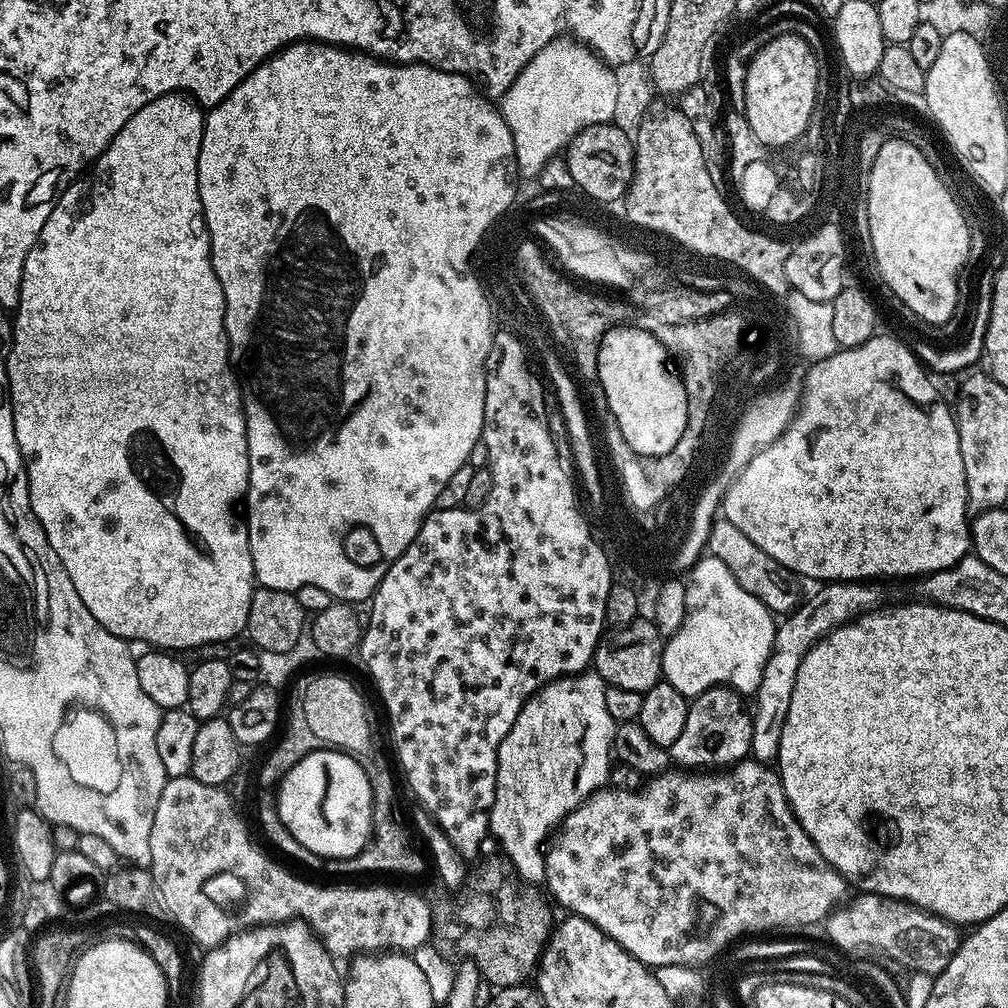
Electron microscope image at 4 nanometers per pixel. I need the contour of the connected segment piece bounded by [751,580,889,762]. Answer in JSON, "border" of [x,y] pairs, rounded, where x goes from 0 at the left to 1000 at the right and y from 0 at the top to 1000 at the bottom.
{"border":[[[831,575],[816,580],[814,587],[799,594],[788,607],[773,616],[766,649],[758,662],[758,672],[750,688],[750,702],[746,706],[745,749],[755,756],[769,755],[776,732],[776,720],[784,704],[784,691],[788,689],[788,673],[792,673],[792,661],[796,653],[813,635],[819,633],[828,623],[842,619],[861,607],[871,607],[882,598],[876,578],[852,575]]]}

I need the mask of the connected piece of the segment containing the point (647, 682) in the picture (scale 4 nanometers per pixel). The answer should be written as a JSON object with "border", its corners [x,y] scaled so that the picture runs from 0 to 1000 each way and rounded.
{"border":[[[632,613],[619,621],[596,631],[595,640],[591,643],[589,666],[598,673],[600,679],[617,685],[644,687],[650,679],[656,678],[657,649],[659,648],[660,632],[655,630],[646,614]]]}

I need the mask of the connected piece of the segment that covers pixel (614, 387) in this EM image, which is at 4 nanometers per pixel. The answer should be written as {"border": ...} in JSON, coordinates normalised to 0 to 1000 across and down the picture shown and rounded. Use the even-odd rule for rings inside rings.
{"border":[[[607,325],[595,340],[591,376],[603,400],[602,408],[606,416],[632,452],[649,453],[669,446],[683,422],[683,392],[657,339],[653,339],[644,329],[632,325]]]}

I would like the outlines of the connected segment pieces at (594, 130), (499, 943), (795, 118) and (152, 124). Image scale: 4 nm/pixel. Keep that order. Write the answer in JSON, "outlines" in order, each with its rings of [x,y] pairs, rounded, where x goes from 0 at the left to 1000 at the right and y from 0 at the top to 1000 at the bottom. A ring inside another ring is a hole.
{"outlines":[[[[606,121],[577,129],[563,142],[562,148],[562,160],[570,186],[598,204],[618,199],[619,191],[627,183],[630,156],[628,136],[618,132]]],[[[495,852],[486,854],[476,865],[477,875],[484,877],[484,889],[462,890],[460,902],[456,905],[456,917],[460,920],[460,926],[456,929],[456,940],[461,944],[459,947],[474,958],[479,975],[492,982],[519,977],[523,973],[520,971],[524,967],[525,971],[533,963],[540,939],[544,937],[544,930],[550,924],[549,898],[542,892],[541,886],[531,885],[528,882],[531,880],[528,879],[518,879],[516,870],[508,864],[508,858],[503,852]]],[[[785,34],[768,38],[751,50],[740,69],[739,105],[736,112],[743,121],[747,137],[759,148],[769,149],[787,143],[804,121],[810,95],[810,78],[814,68],[810,65],[810,56],[806,53],[807,45]]],[[[168,93],[153,97],[133,117],[113,133],[109,145],[94,161],[80,174],[67,184],[67,188],[58,196],[54,208],[50,208],[50,216],[46,216],[46,224],[42,224],[40,236],[35,244],[30,248],[30,252],[24,261],[24,271],[20,281],[20,300],[14,307],[14,320],[12,321],[12,340],[8,346],[6,354],[6,364],[8,366],[7,390],[12,399],[12,414],[14,415],[14,435],[18,438],[18,446],[24,455],[24,465],[28,471],[28,489],[30,490],[30,502],[32,508],[38,514],[54,550],[58,550],[58,558],[69,569],[69,577],[73,577],[73,585],[77,585],[77,593],[85,597],[85,605],[97,613],[97,617],[109,629],[128,637],[140,635],[143,641],[150,641],[155,645],[170,645],[172,648],[182,648],[182,643],[186,645],[194,644],[201,639],[222,637],[224,635],[237,632],[245,624],[246,610],[248,609],[248,597],[250,588],[254,586],[256,580],[252,569],[252,558],[248,554],[248,538],[246,537],[246,521],[234,509],[234,503],[239,503],[246,487],[246,475],[248,474],[248,450],[246,449],[246,439],[244,438],[244,415],[242,414],[242,395],[240,392],[240,382],[232,368],[229,356],[226,352],[226,332],[222,322],[222,293],[220,284],[212,272],[210,263],[210,245],[206,235],[206,225],[202,219],[202,209],[200,208],[200,196],[196,192],[196,149],[200,145],[200,133],[202,132],[202,116],[197,103],[193,99],[183,93]]]]}

